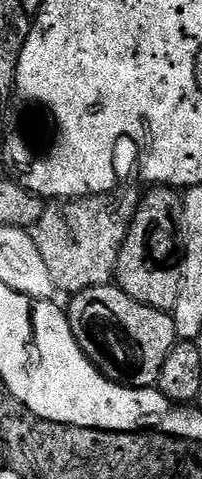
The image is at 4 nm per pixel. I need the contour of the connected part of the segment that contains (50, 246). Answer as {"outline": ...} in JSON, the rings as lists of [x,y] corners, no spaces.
{"outline":[[[80,196],[47,203],[34,223],[32,235],[59,293],[75,294],[115,279],[118,255],[134,221],[135,197]]]}

